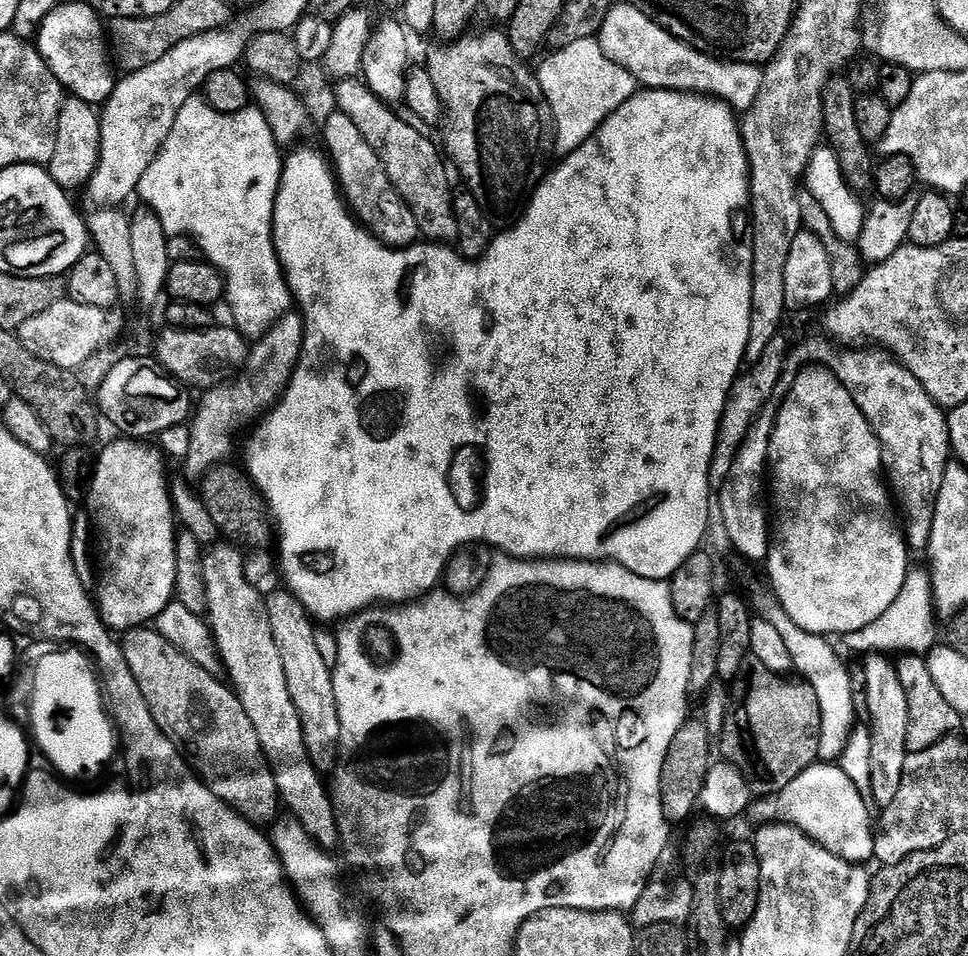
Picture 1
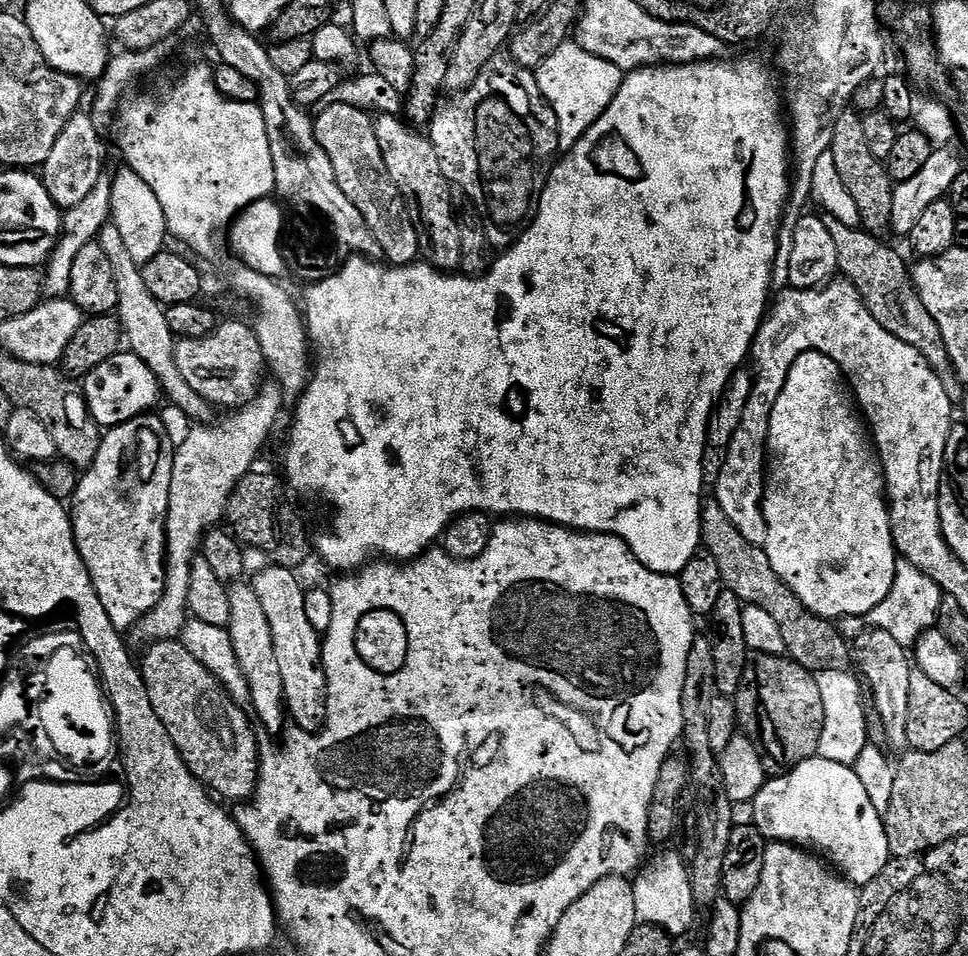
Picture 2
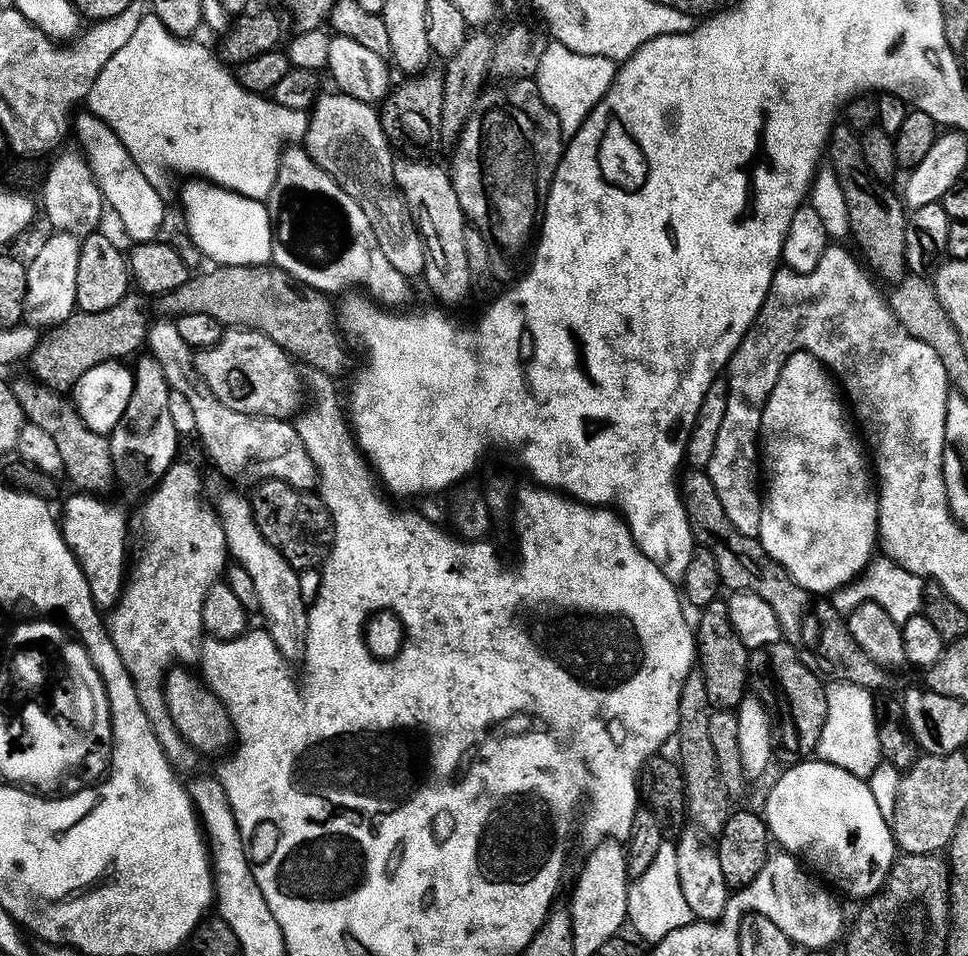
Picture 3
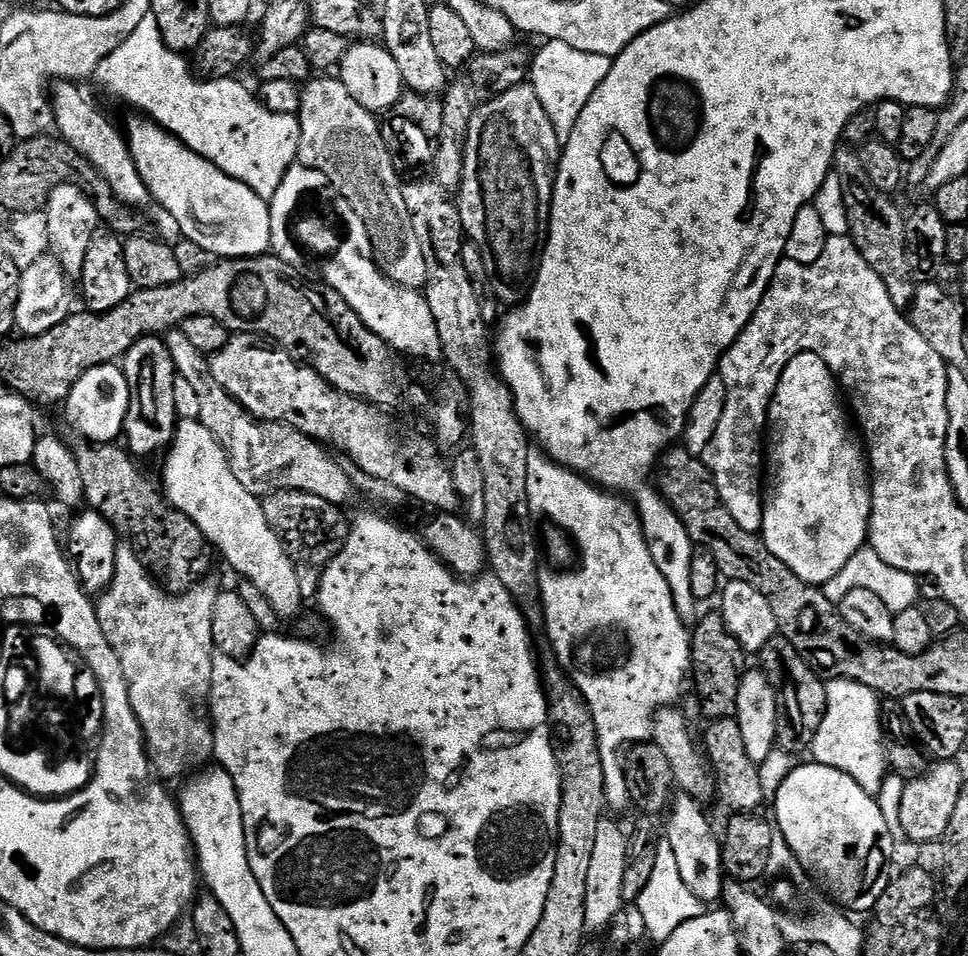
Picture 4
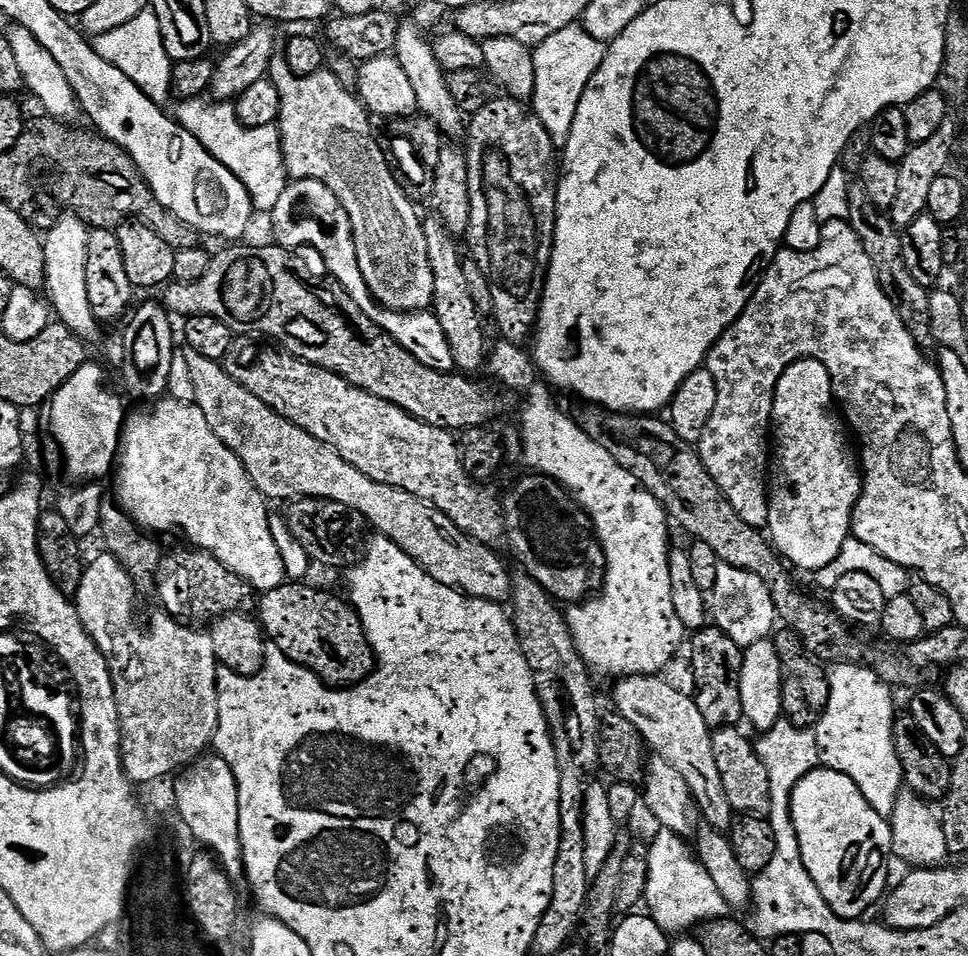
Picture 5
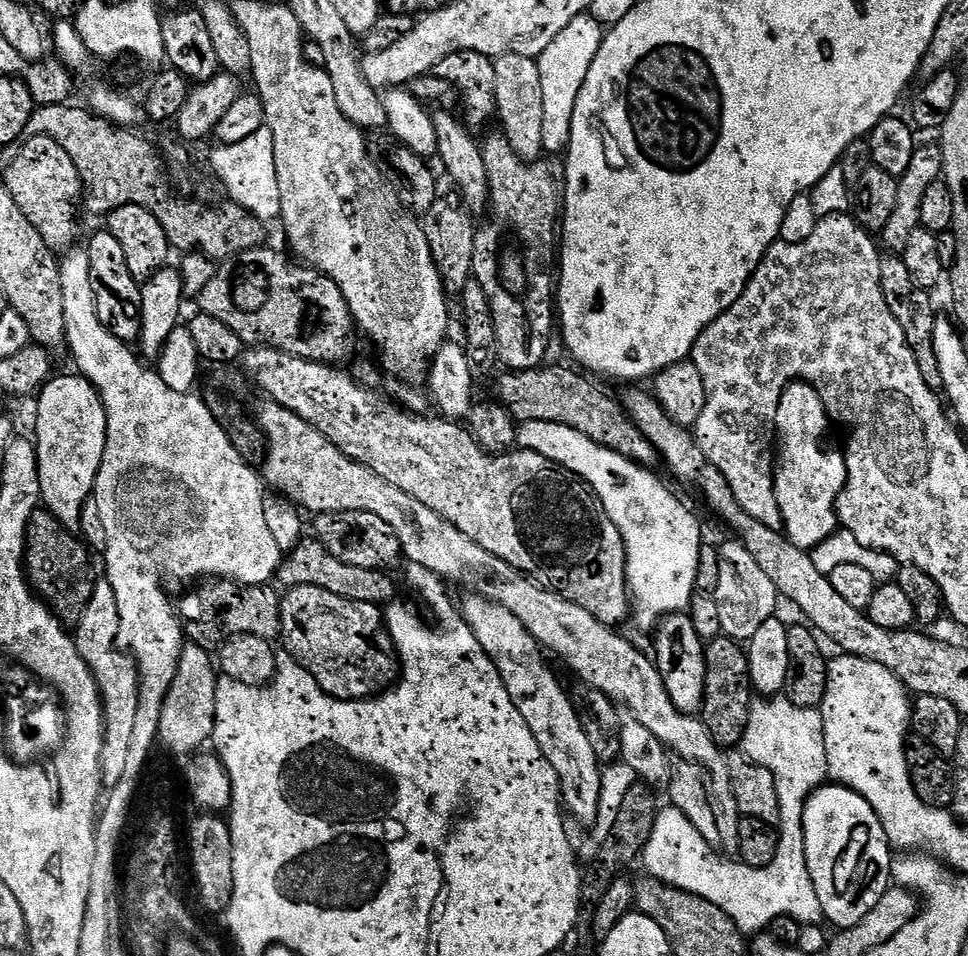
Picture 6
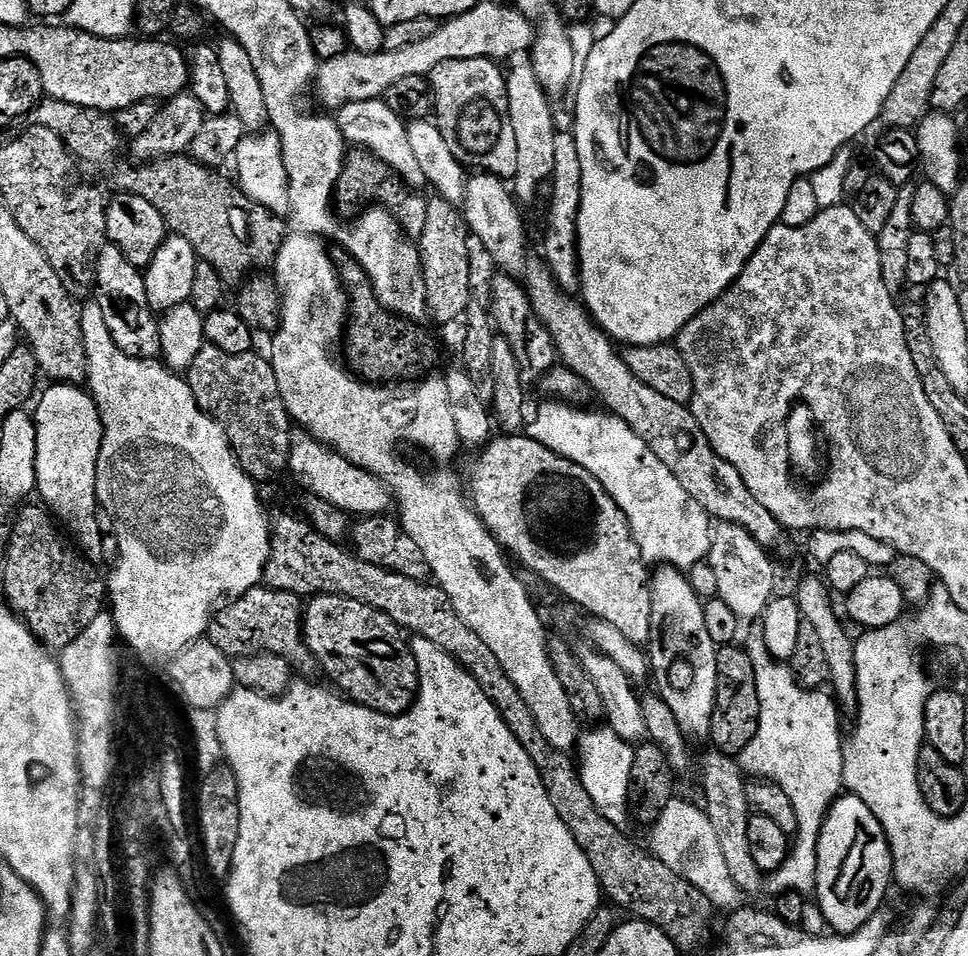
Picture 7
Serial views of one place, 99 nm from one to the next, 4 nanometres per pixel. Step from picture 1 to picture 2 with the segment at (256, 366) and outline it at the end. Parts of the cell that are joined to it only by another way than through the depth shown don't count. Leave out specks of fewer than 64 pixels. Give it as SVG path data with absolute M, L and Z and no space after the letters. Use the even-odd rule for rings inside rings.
M272 382L265 383L260 394L244 408L235 409L217 424L204 422L193 426L186 442L174 448L174 466L170 478L170 506L166 518L168 559L164 570L165 593L172 594L176 584L180 592L190 590L192 564L198 559L205 533L215 529L228 515L228 500L243 476L253 471L256 459L280 416L284 396Z

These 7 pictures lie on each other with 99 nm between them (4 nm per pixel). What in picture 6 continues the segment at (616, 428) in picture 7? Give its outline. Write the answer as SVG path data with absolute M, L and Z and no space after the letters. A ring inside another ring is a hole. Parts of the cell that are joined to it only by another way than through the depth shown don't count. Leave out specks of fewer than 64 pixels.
M525 420L516 429L516 444L558 462L575 476L582 476L593 488L610 520L622 534L627 558L626 586L629 590L631 621L642 632L651 633L660 620L671 612L685 611L697 591L696 575L700 557L700 520L652 473L651 467L637 464L631 456L607 448L566 424L550 420Z

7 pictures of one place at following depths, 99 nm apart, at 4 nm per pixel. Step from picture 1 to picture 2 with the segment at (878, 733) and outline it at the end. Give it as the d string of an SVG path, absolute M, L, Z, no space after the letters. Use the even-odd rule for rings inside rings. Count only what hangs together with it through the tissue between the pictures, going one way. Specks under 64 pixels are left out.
M864 630L856 640L853 639L852 660L854 664L856 662L863 681L872 688L870 698L875 702L886 730L887 747L897 752L907 751L906 724L909 721L910 674L913 671L909 651L885 631Z

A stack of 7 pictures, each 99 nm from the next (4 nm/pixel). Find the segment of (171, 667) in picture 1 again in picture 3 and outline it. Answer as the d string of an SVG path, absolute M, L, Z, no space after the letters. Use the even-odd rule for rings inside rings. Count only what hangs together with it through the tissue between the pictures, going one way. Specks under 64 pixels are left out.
M176 666L163 677L164 704L182 739L197 753L216 756L234 744L232 719L224 703L208 689L199 675L191 676L184 666Z

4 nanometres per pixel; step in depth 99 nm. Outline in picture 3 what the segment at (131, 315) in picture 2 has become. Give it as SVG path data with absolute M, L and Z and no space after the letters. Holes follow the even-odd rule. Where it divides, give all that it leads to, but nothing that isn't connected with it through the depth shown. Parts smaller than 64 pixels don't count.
M160 320L153 328L151 325L146 332L146 348L150 355L160 363L168 379L168 386L173 393L185 395L187 401L190 402L190 407L194 410L195 421L197 422L195 435L200 436L205 450L208 451L209 458L216 463L217 468L224 475L229 476L232 480L252 480L251 482L281 480L292 488L297 488L300 492L312 492L317 487L318 473L308 456L308 451L298 434L295 423L288 420L269 420L266 416L238 414L238 410L230 410L230 406L215 400L211 392L202 390L197 377L194 375L193 349L188 348L186 342L182 342L175 323L168 321L167 324L166 321Z

